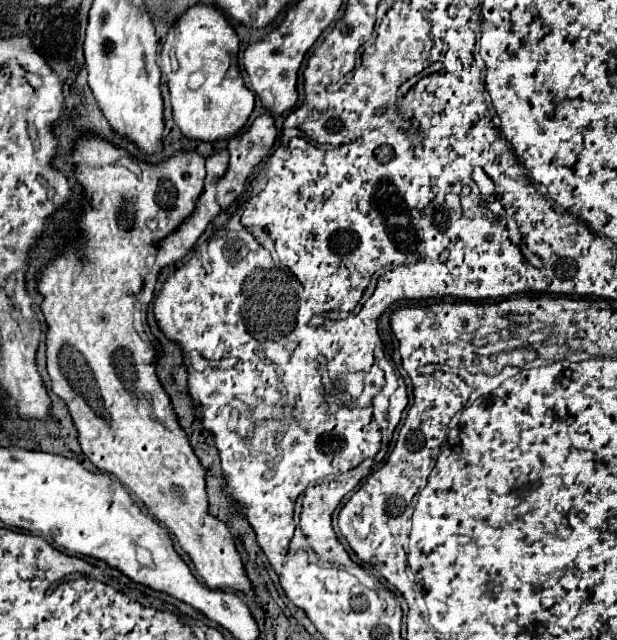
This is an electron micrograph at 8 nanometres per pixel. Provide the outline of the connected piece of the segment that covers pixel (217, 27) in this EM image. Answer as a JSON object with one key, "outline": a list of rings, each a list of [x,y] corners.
{"outline":[[[197,3],[189,7],[169,29],[161,51],[161,71],[167,77],[175,123],[189,139],[229,139],[245,127],[255,97],[241,77],[227,77],[229,67],[237,63],[237,51],[239,39],[235,29],[213,5]]]}

